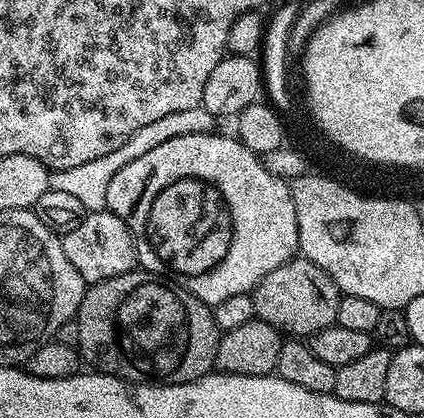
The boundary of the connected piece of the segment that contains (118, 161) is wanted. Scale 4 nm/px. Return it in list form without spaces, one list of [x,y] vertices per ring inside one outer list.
[[[201,105],[186,108],[186,112],[170,112],[170,116],[162,116],[162,120],[154,120],[154,124],[146,124],[146,128],[138,128],[138,132],[134,132],[134,136],[130,136],[130,140],[126,140],[126,144],[122,144],[122,148],[109,152],[107,156],[98,156],[98,160],[78,164],[78,168],[51,171],[48,175],[48,188],[54,192],[66,192],[73,195],[90,212],[103,211],[106,207],[106,191],[110,188],[110,180],[114,180],[114,176],[118,176],[118,172],[122,168],[126,168],[126,164],[130,164],[130,160],[138,160],[138,156],[146,156],[146,152],[150,152],[150,148],[158,148],[158,144],[166,144],[166,140],[174,140],[174,136],[213,133],[217,129],[216,125],[218,125],[216,115],[206,112]]]

